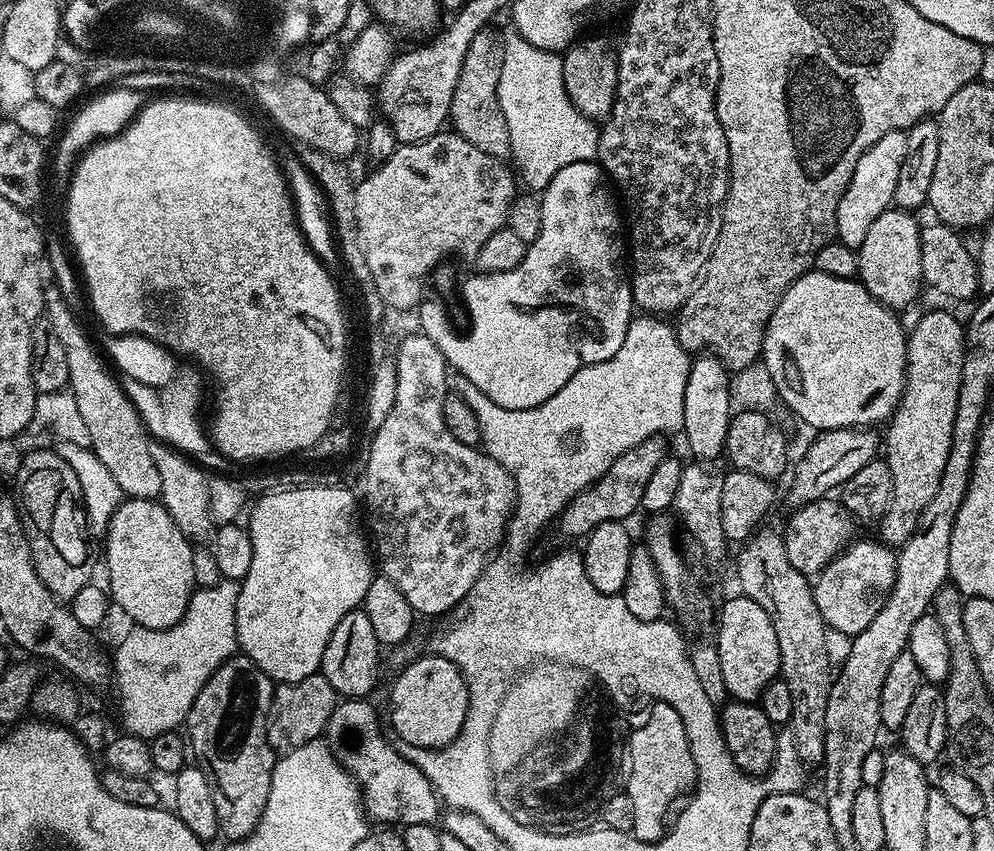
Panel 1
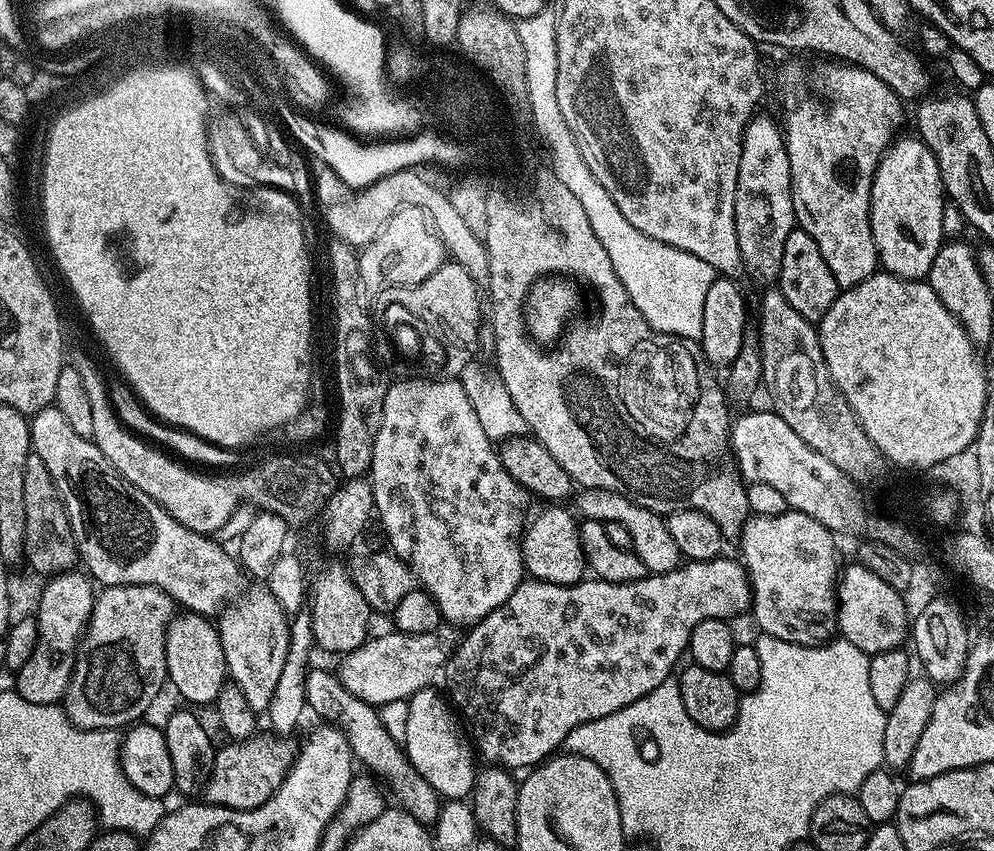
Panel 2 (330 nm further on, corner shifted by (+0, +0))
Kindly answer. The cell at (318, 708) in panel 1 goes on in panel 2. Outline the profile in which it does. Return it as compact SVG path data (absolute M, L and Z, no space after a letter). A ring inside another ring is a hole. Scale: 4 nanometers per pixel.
M448 626L430 634L406 634L389 630L380 637L369 638L362 646L358 646L353 652L343 653L344 660L338 667L338 675L342 686L350 694L362 698L362 702L373 706L408 700L415 697L424 688L433 683L432 680L441 675L444 665L458 643L458 636Z

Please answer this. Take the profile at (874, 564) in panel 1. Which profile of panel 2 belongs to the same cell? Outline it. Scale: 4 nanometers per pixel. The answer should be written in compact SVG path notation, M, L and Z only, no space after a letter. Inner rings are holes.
M786 511L773 516L749 515L740 531L739 559L748 571L752 583L750 616L756 619L759 631L765 636L782 638L786 642L805 644L807 648L823 646L837 635L836 585L842 571L840 556L836 553L837 537L829 528L801 512Z

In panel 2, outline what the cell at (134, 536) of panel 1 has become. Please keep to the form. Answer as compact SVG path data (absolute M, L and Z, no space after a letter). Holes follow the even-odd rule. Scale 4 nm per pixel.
M196 612L173 615L166 634L166 666L167 683L176 687L182 699L192 704L211 705L215 702L229 679L217 625L209 617L199 616Z

